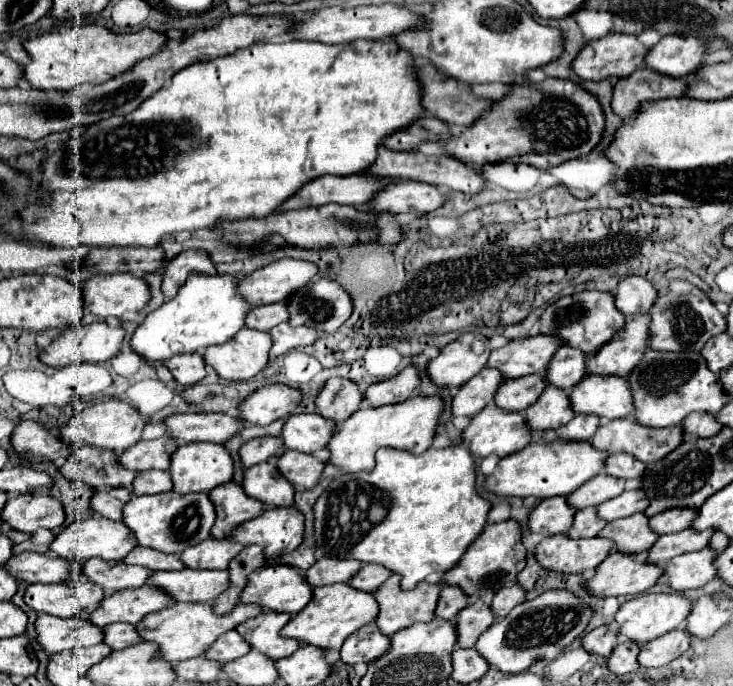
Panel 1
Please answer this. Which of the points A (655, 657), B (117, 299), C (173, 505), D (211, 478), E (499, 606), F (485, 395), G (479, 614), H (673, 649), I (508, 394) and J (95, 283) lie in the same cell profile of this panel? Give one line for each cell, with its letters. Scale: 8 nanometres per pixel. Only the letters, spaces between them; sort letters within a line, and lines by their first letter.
A H
B J
C
D
E
F
G
I

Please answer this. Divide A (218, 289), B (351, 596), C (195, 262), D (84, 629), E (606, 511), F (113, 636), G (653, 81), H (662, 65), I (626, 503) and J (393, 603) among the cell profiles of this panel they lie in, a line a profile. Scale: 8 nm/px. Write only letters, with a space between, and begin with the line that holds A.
A
B
C
D
E I
F
G
H
J

